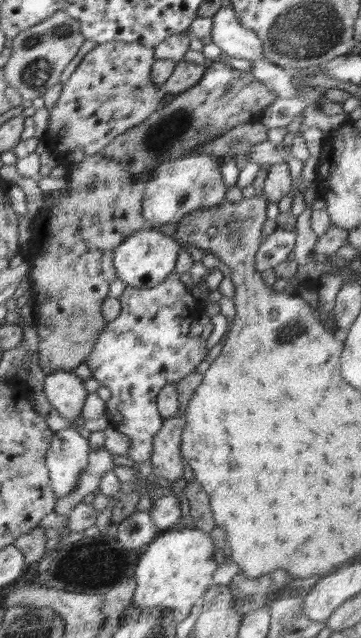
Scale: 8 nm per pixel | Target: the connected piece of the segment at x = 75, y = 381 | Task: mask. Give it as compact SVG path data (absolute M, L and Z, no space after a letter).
M62 370L45 377L44 394L59 415L70 421L80 416L86 398L90 396L82 378L73 371Z

